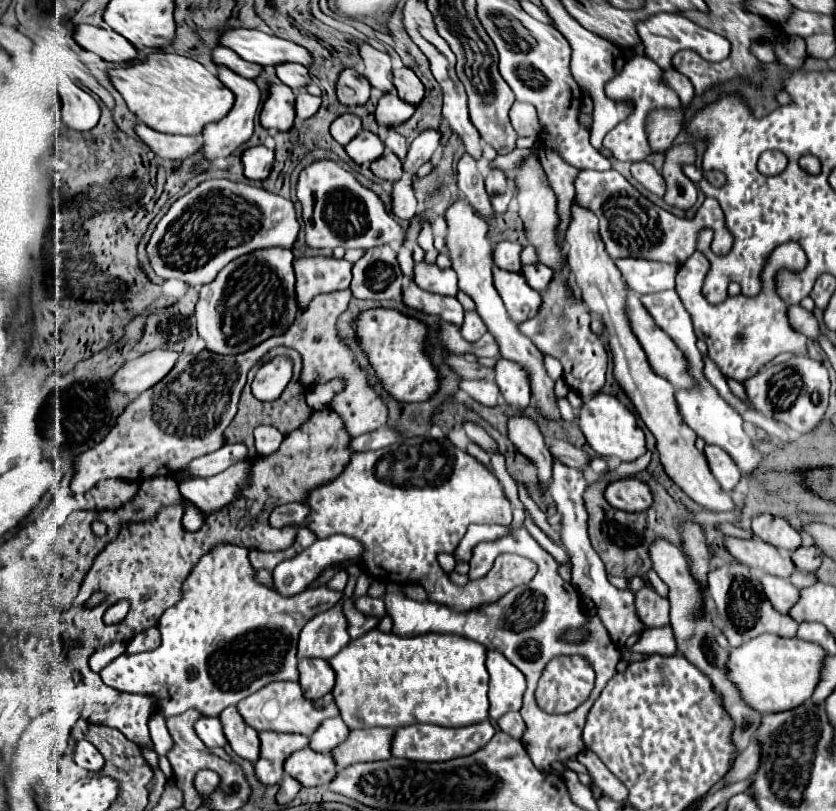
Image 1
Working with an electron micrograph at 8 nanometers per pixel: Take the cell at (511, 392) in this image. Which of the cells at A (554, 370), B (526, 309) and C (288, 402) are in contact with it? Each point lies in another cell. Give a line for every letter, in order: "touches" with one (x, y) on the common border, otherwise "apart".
A: apart
B: apart
C: apart

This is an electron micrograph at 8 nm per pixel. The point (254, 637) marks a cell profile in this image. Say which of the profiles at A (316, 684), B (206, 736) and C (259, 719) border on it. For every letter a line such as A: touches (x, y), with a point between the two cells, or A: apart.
A: touches (297, 670)
B: touches (210, 715)
C: touches (264, 686)

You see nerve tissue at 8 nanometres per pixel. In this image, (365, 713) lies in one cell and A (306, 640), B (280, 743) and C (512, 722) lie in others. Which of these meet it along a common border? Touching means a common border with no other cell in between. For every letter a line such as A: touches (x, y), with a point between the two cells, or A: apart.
A: touches (340, 651)
B: apart
C: touches (507, 712)

